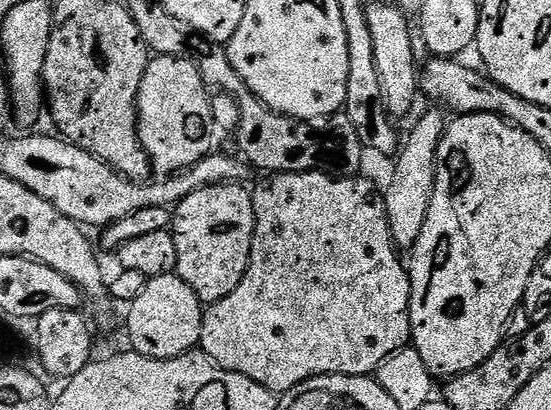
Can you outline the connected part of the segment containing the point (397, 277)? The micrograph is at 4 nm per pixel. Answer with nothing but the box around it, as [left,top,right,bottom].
[198,172,411,394]

